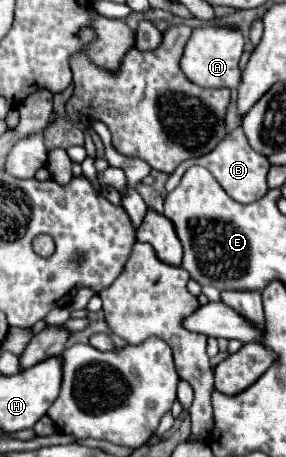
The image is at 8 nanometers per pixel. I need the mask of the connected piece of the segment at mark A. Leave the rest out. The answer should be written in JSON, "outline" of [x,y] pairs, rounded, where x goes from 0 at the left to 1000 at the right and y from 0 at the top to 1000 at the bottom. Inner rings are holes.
{"outline":[[[685,61],[650,96],[643,123],[629,131],[629,149],[678,179],[685,188],[713,193],[804,193],[818,197],[818,184],[839,179],[839,123],[853,109],[853,88],[832,66],[811,61]]]}

